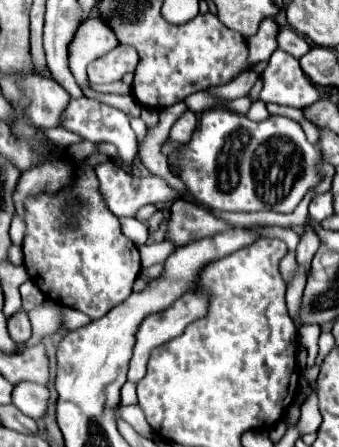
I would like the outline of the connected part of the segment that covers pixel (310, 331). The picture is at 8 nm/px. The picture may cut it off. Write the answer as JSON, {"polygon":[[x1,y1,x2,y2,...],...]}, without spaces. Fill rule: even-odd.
{"polygon":[[312,324,303,326,298,333,300,343,307,351,306,367,312,367,315,365,315,359,319,351,318,339,321,334,321,328,316,324]]}

